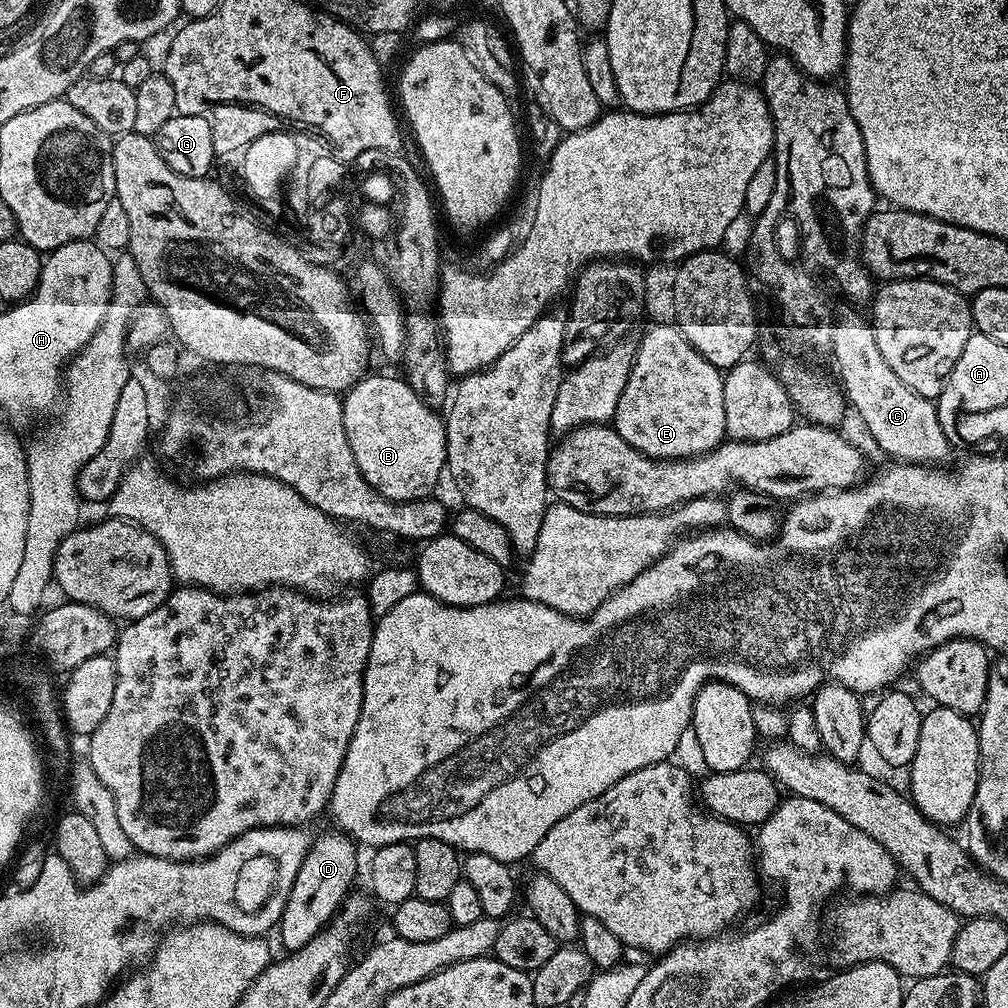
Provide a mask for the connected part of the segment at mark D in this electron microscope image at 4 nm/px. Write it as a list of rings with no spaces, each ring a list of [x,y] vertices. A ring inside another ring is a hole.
[[[335,834],[336,836],[324,836],[317,839],[309,848],[308,854],[302,864],[302,870],[298,872],[298,878],[294,880],[294,886],[290,890],[290,898],[284,907],[284,913],[278,925],[280,940],[288,947],[288,950],[302,948],[309,944],[318,933],[324,931],[332,923],[332,917],[340,911],[340,905],[353,891],[352,883],[356,880],[356,851],[357,845],[351,836],[347,834]]]

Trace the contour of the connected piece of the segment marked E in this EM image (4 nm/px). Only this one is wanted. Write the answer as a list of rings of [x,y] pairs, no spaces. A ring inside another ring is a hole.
[[[675,323],[656,324],[636,344],[636,361],[618,410],[616,433],[634,450],[655,460],[688,460],[717,448],[726,436],[726,410],[722,406],[724,378],[686,338]]]

